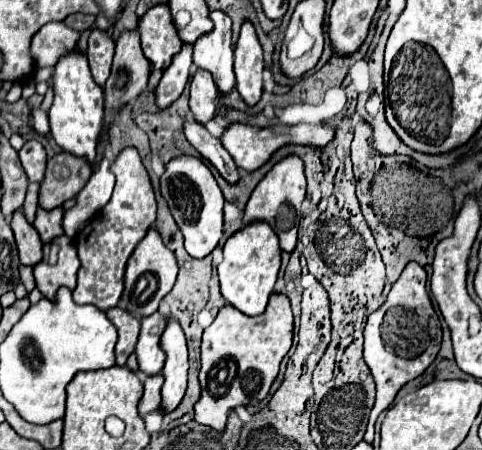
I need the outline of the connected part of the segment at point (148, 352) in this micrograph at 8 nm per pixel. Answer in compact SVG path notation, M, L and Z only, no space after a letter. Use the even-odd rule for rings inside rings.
M159 311L147 319L141 319L141 335L135 349L139 369L143 375L159 373L165 363L165 351L161 349L161 335L167 327L167 317Z

